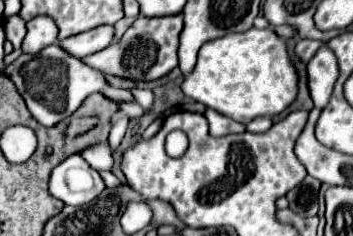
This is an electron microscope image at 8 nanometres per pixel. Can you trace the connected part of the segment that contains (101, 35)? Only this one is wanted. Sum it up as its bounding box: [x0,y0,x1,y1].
[58,25,114,59]

